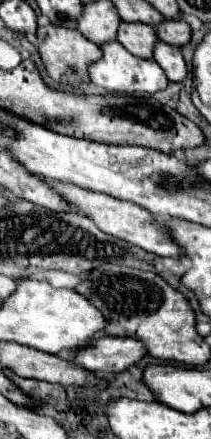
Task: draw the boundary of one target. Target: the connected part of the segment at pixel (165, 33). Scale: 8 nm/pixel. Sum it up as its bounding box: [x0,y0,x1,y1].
[155,17,191,47]

